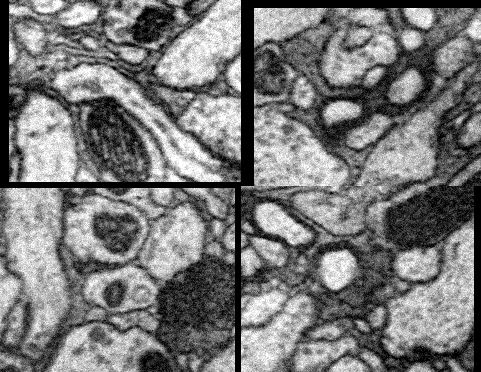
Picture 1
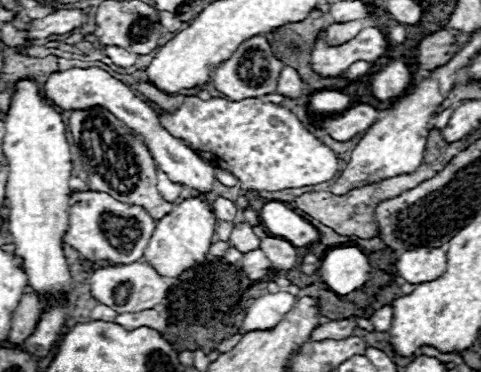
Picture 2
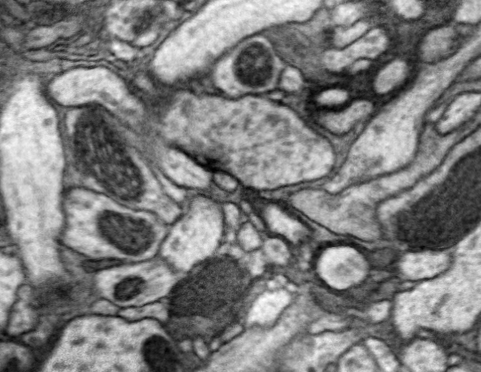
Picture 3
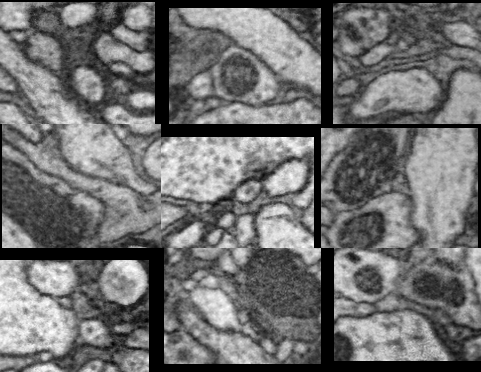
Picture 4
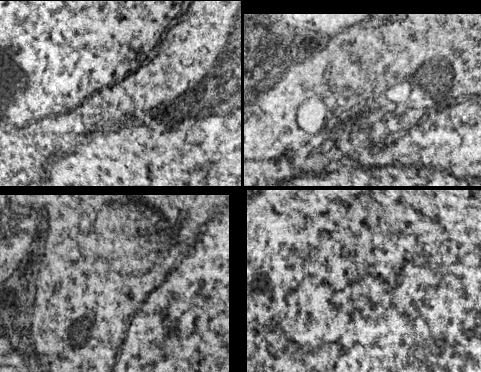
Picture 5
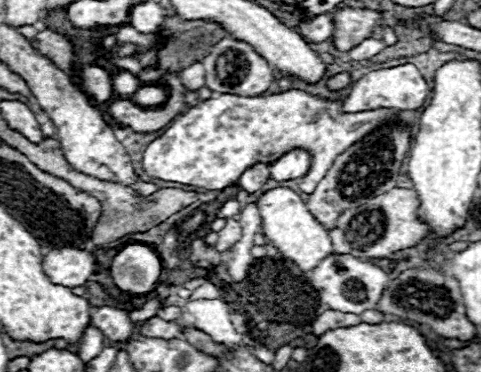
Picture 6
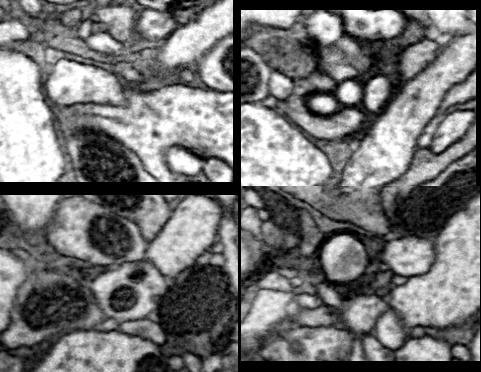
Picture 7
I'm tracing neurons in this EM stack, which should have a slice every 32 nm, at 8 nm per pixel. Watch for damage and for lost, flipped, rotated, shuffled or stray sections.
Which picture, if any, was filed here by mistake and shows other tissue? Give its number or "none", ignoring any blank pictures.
5

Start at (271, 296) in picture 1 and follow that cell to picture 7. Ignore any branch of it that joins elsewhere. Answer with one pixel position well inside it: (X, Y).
(269, 307)

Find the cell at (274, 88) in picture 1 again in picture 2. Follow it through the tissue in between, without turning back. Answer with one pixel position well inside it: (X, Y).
(253, 70)

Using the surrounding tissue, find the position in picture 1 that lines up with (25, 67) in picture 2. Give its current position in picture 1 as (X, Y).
(34, 63)

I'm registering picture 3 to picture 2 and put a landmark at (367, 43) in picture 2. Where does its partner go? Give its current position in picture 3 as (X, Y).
(373, 41)

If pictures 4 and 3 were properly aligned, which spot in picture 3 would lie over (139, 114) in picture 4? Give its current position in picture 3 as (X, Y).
(336, 108)

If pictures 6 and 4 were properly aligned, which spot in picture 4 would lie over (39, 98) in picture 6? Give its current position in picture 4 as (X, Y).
(33, 100)

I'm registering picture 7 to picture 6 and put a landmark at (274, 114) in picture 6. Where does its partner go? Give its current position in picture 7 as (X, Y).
(198, 110)

